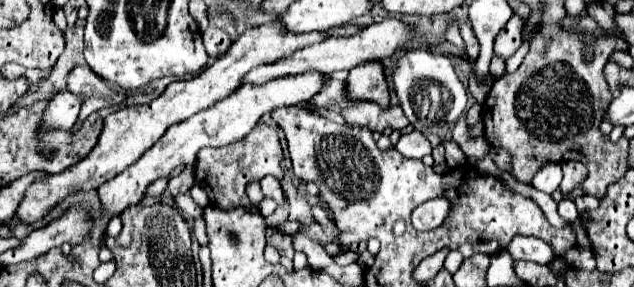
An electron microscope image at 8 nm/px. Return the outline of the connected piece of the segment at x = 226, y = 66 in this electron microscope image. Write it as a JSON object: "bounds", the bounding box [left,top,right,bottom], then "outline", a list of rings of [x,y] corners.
{"bounds":[17,19,363,221],"outline":[[[275,19],[267,25],[257,25],[257,27],[249,27],[243,35],[239,35],[231,47],[217,57],[209,67],[205,67],[205,71],[201,71],[199,75],[191,77],[191,79],[181,79],[181,81],[173,81],[167,85],[167,89],[153,99],[151,103],[145,105],[131,105],[131,107],[123,107],[115,113],[111,113],[109,117],[105,117],[105,127],[99,135],[97,147],[91,151],[91,155],[87,155],[87,159],[83,159],[81,163],[69,167],[69,171],[63,171],[59,175],[49,175],[43,181],[35,181],[19,209],[17,209],[17,217],[21,221],[37,221],[41,219],[47,209],[51,209],[53,205],[57,205],[59,201],[63,201],[71,191],[81,191],[81,189],[95,189],[99,185],[103,185],[105,181],[113,179],[115,175],[119,175],[125,167],[129,167],[131,163],[135,163],[149,147],[153,147],[163,133],[173,125],[173,123],[181,123],[185,119],[189,119],[191,115],[213,107],[217,101],[229,97],[243,81],[243,77],[259,67],[259,65],[269,65],[269,63],[277,63],[279,59],[285,59],[289,55],[293,55],[295,51],[313,45],[313,43],[321,43],[323,39],[331,37],[331,35],[355,35],[357,31],[361,31],[363,27],[357,23],[347,23],[341,27],[333,27],[325,33],[321,31],[311,31],[311,33],[291,33],[285,29],[285,25],[281,23],[281,19]]]}

